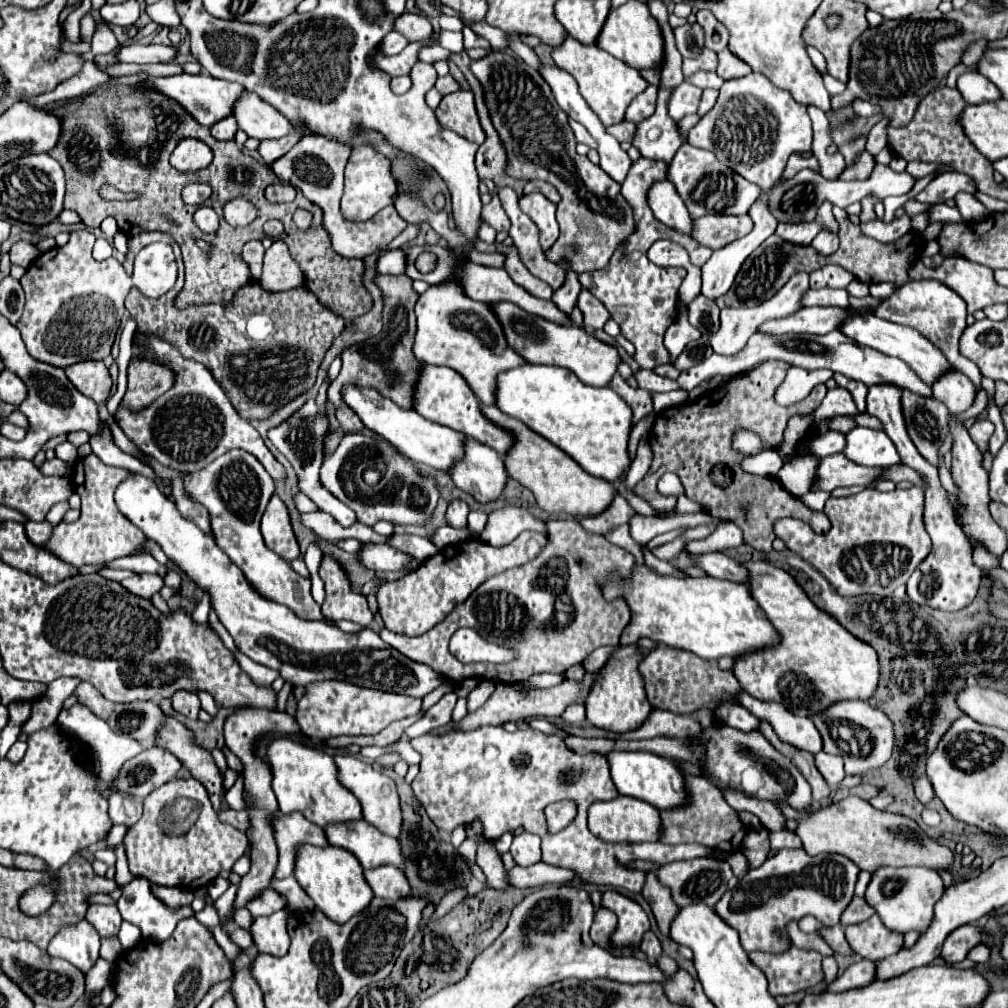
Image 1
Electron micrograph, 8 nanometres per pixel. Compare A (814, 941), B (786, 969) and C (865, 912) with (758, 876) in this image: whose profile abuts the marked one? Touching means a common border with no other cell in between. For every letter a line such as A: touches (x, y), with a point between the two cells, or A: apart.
A: touches (786, 929)
B: touches (769, 951)
C: touches (845, 908)

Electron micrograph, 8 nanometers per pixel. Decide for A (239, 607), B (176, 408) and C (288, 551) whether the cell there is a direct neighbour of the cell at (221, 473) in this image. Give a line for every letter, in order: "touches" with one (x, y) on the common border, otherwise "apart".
A: touches (257, 589)
B: touches (238, 450)
C: touches (263, 538)

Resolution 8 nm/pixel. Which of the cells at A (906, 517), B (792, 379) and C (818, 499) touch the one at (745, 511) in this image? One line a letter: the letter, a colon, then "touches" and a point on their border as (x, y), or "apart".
A: touches (804, 521)
B: touches (796, 401)
C: touches (806, 507)

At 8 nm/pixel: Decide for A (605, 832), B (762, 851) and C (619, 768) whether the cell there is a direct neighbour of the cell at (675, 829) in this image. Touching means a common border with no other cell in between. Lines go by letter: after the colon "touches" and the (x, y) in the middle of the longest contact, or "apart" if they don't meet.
A: touches (660, 825)
B: touches (742, 840)
C: touches (685, 790)

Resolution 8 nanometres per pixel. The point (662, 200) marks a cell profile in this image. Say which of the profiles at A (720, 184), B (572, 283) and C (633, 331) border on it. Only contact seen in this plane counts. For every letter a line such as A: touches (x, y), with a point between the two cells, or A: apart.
A: touches (680, 198)
B: apart
C: touches (655, 216)

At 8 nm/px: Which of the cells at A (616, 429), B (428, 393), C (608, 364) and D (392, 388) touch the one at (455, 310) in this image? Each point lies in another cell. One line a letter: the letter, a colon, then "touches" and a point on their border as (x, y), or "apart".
A: touches (497, 375)
B: touches (459, 375)
C: touches (504, 336)
D: touches (415, 332)

